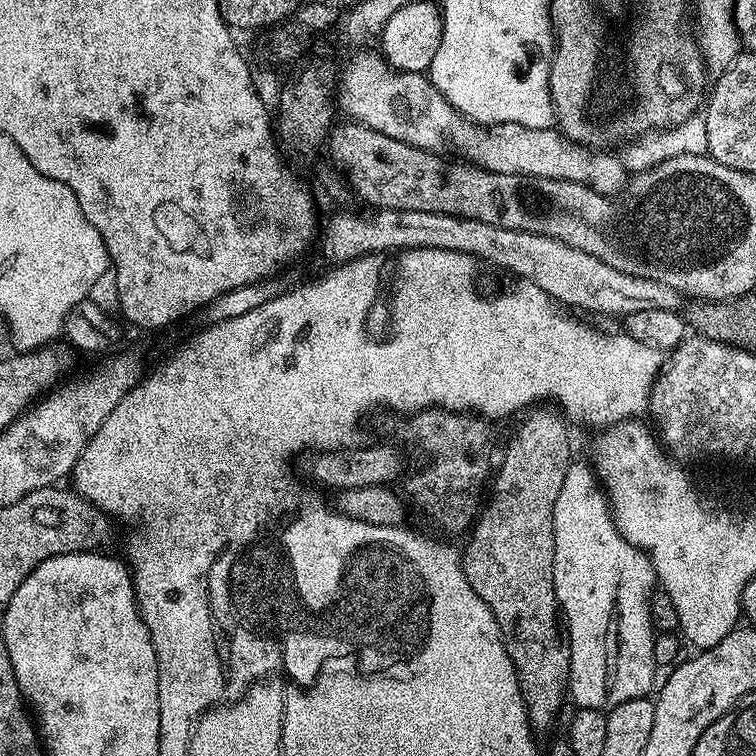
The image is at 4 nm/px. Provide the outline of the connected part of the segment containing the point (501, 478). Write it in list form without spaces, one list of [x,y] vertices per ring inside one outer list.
[[[544,406],[533,407],[523,417],[525,420],[521,422],[520,429],[513,434],[512,441],[504,452],[500,473],[497,476],[495,473],[494,483],[490,488],[492,501],[483,505],[467,537],[469,540],[464,552],[462,548],[466,582],[470,582],[474,594],[478,594],[482,602],[486,602],[486,606],[498,622],[504,645],[513,666],[516,667],[520,689],[524,695],[524,705],[528,711],[528,722],[537,733],[546,731],[555,722],[569,691],[571,650],[562,631],[561,606],[556,600],[554,588],[554,506],[558,494],[561,493],[562,482],[566,479],[566,472],[574,461],[572,440],[568,437],[569,425],[565,417],[561,413],[560,417],[558,413],[540,407]]]

